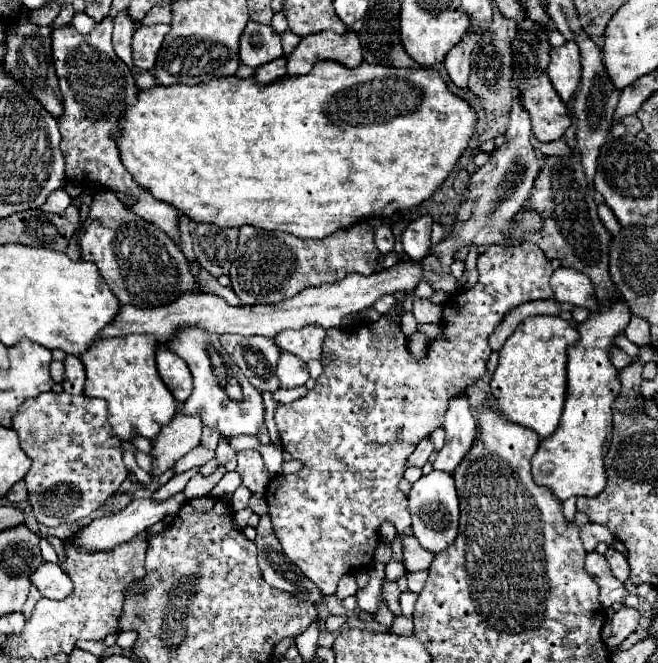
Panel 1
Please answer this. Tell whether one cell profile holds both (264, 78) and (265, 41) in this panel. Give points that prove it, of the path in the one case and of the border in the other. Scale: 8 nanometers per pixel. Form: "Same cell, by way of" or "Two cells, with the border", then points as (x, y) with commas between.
Two cells, with the border (256, 69), (260, 68), (262, 65), (272, 62), (273, 60), (276, 60), (277, 58), (281, 58), (281, 56), (284, 55)

